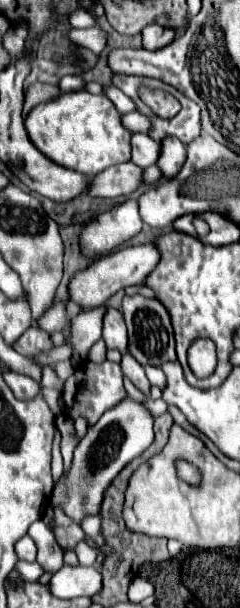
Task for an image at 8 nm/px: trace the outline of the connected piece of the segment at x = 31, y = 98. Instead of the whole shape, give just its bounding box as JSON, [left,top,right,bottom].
[23,84,59,116]

